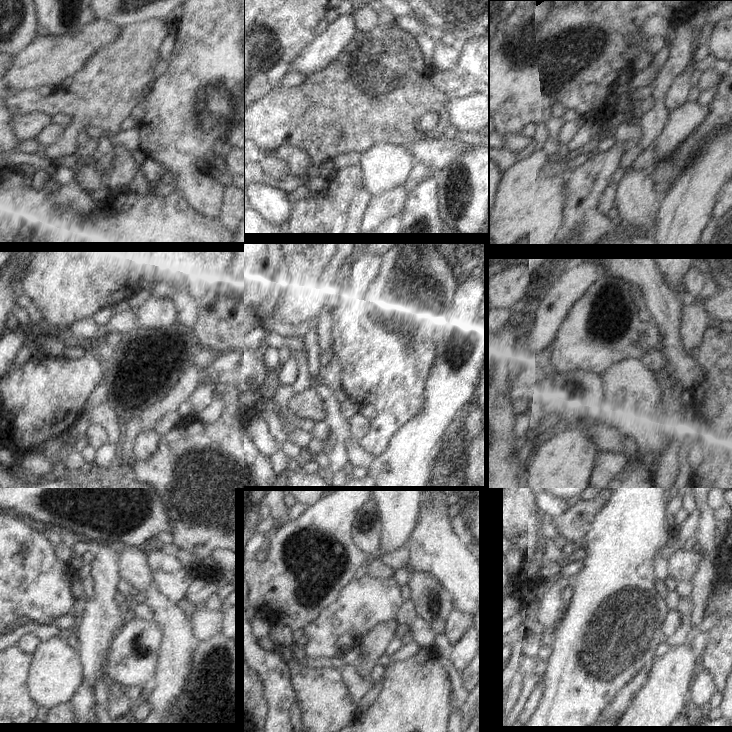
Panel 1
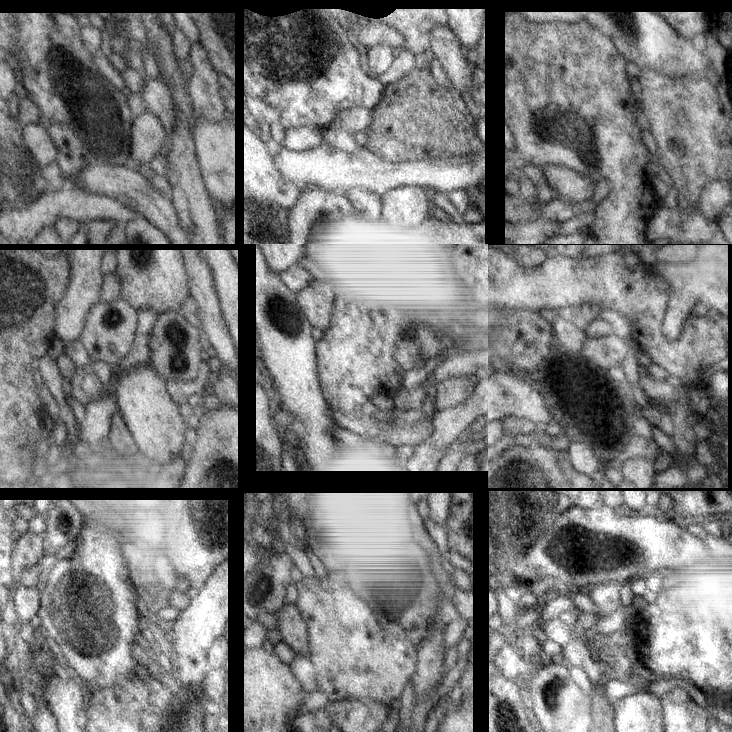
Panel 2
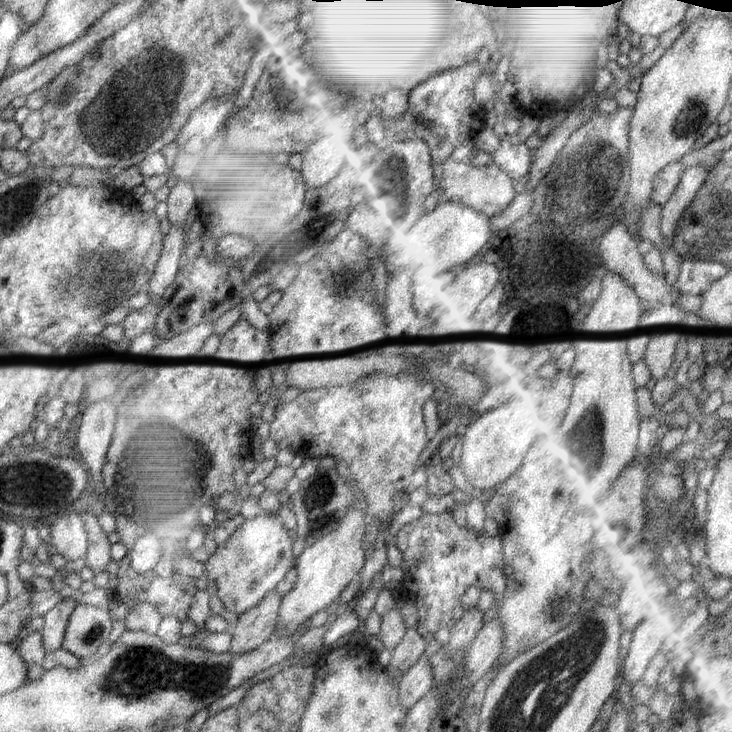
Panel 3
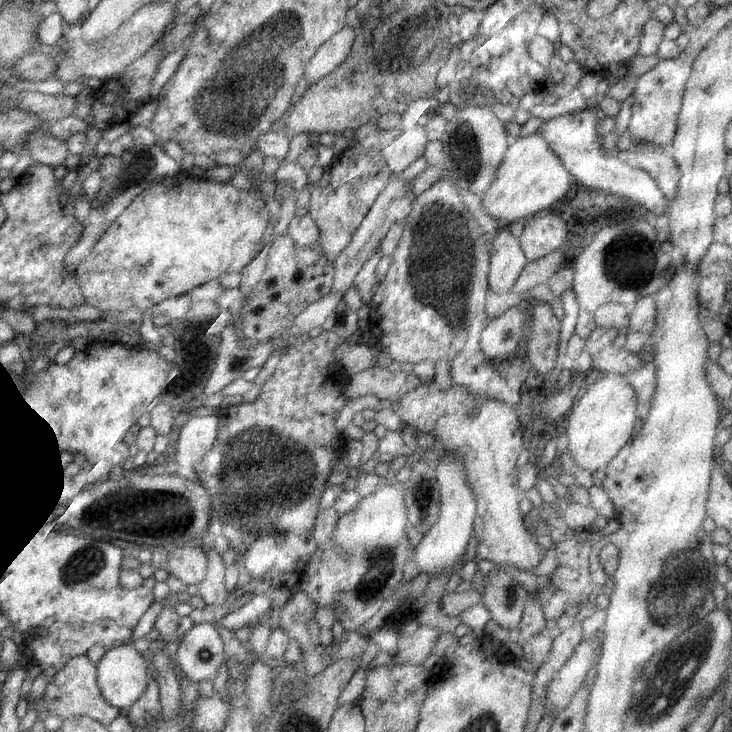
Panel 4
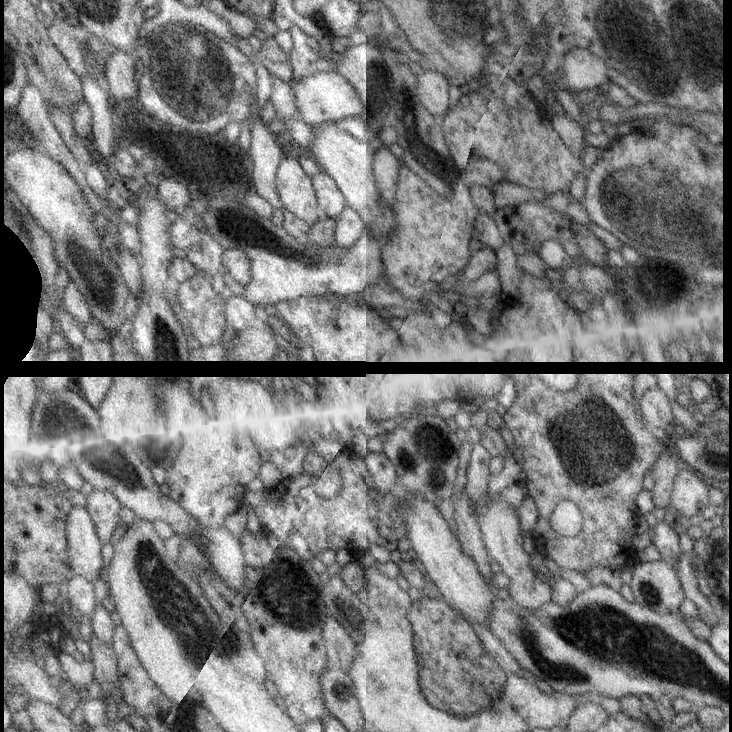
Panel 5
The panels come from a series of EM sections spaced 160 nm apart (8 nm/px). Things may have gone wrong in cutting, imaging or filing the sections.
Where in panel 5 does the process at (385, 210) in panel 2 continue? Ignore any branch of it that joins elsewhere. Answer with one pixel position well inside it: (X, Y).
(431, 87)

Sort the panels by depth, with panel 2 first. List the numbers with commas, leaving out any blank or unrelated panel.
2, 1, 4, 3, 5

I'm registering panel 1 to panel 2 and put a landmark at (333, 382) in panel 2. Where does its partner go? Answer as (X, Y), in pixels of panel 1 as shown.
(411, 395)

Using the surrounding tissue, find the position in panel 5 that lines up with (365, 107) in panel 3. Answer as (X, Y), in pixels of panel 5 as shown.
(401, 22)

